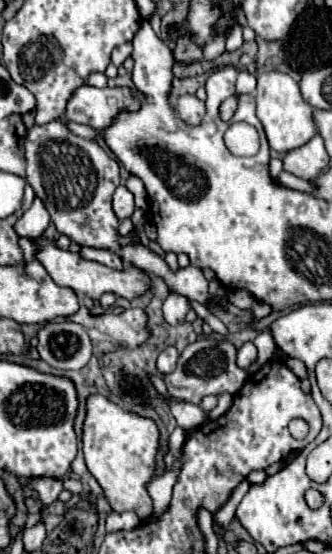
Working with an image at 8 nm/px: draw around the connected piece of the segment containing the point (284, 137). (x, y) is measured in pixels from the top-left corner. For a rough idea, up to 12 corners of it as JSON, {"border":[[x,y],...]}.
{"border":[[258,74],[256,104],[272,150],[316,134],[296,80]]}

